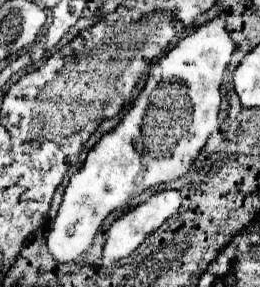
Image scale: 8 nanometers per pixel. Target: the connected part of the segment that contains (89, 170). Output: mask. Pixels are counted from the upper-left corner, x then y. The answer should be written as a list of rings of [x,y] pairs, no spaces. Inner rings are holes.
[[[217,16],[217,18],[201,24],[193,34],[185,36],[169,54],[165,54],[163,58],[159,58],[159,62],[155,62],[151,66],[147,84],[145,84],[143,92],[139,94],[139,98],[135,100],[133,108],[123,116],[121,124],[113,132],[105,134],[95,144],[95,148],[87,154],[83,168],[77,174],[73,174],[73,178],[63,194],[59,214],[57,214],[53,228],[49,230],[49,236],[47,236],[47,248],[55,262],[69,264],[69,262],[83,260],[85,252],[93,244],[93,238],[101,230],[103,220],[111,212],[125,208],[131,198],[139,196],[141,192],[145,192],[149,188],[157,188],[161,184],[179,180],[193,168],[193,164],[201,156],[209,136],[213,132],[217,132],[217,128],[219,128],[219,122],[217,122],[219,102],[221,102],[219,88],[221,88],[223,72],[229,64],[233,50],[235,50],[235,44],[225,30],[225,18]]]

